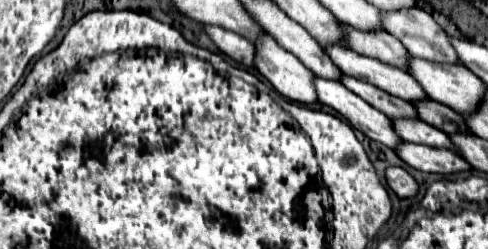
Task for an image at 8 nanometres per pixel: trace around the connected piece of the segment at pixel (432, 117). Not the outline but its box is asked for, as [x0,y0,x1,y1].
[414,100,468,134]

